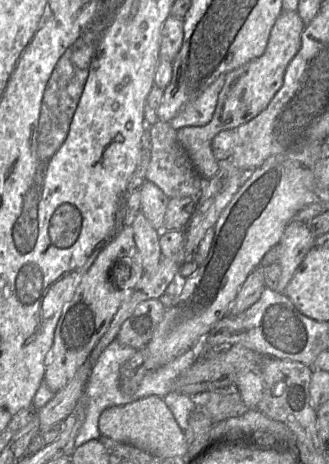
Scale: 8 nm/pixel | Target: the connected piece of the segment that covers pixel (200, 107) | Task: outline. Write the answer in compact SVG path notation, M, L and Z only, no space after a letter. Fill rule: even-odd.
M226 74L215 80L197 99L188 103L169 123L175 130L186 126L205 126L215 112L218 95L225 83Z

